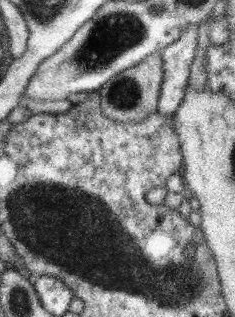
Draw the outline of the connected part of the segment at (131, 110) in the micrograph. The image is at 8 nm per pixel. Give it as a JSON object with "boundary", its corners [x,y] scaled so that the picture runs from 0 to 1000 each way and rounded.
{"boundary":[[[681,164],[630,174],[579,208],[494,233],[421,281],[426,341],[451,369],[502,385],[596,385],[672,344],[698,192]]]}

